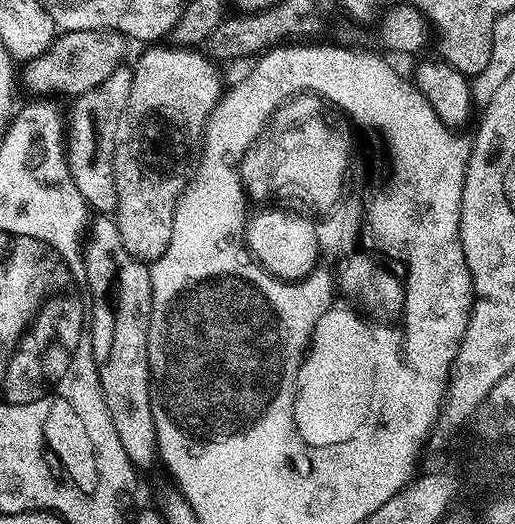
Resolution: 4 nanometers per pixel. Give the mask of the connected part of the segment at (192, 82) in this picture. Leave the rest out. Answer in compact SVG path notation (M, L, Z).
M156 44L145 50L148 51L137 60L136 66L131 67L130 100L126 100L122 129L116 140L116 151L112 153L112 175L118 188L114 217L122 244L134 258L151 264L159 260L170 244L176 202L188 187L188 179L194 173L204 141L204 125L208 123L210 112L220 100L222 85L220 74L216 71L219 70L217 63L199 49Z

